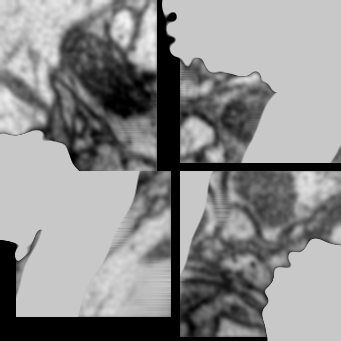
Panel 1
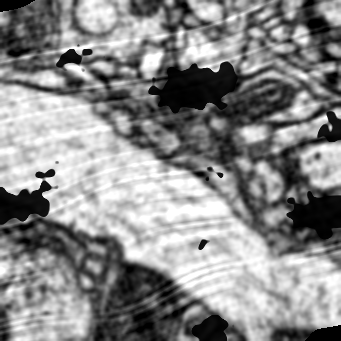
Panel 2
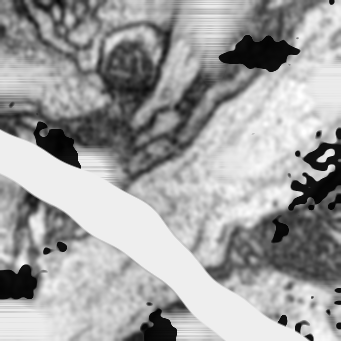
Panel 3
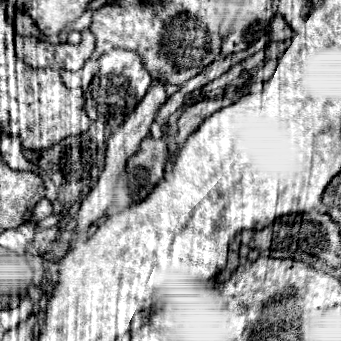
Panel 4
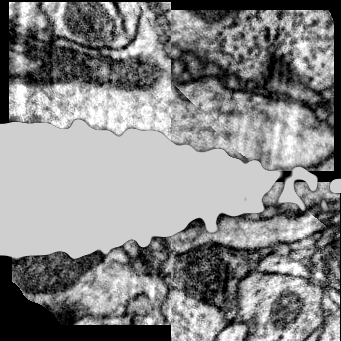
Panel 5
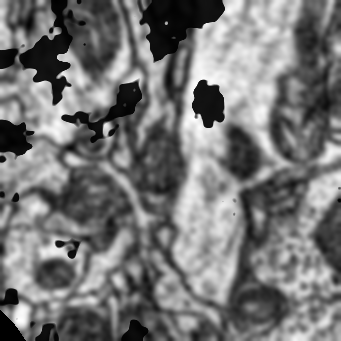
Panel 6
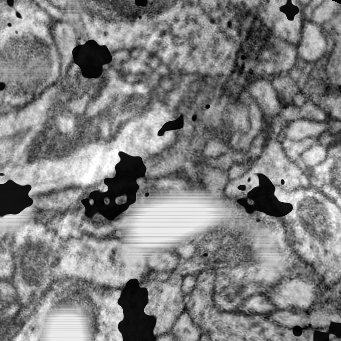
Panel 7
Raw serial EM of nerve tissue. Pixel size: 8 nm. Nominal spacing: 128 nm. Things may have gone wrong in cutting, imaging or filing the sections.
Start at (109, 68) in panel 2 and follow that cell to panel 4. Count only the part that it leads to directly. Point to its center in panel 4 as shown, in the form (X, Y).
(33, 257)

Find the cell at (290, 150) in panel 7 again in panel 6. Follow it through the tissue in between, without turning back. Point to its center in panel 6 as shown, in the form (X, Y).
(118, 278)

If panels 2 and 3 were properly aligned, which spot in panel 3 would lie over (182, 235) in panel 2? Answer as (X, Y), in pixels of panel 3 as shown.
(253, 165)

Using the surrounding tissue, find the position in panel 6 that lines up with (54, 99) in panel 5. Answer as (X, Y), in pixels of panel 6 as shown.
(265, 41)

